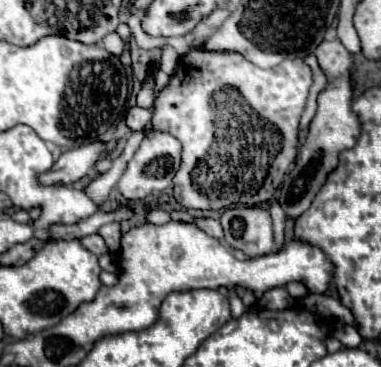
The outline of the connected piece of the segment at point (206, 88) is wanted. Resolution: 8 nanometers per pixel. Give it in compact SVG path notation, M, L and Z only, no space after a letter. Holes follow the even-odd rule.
M191 50L185 56L179 58L177 68L173 72L173 76L169 78L169 82L159 90L153 106L153 130L161 130L161 132L169 132L171 136L175 136L181 142L181 150L183 150L183 158L181 158L181 168L179 174L175 174L173 184L173 196L175 200L183 206L183 208L199 208L199 210L223 210L231 204L245 204L245 206L257 206L263 202L269 202L275 198L275 192L279 188L279 184L283 182L283 178L287 176L289 168L295 164L297 160L297 148L299 148L299 120L301 114L305 110L307 104L307 96L309 96L309 88L311 88L311 68L303 62L303 60L285 60L275 68L257 68L255 64L247 62L241 54L235 52L227 52L227 54L215 54L209 50ZM241 98L247 104L249 110L241 110Z

